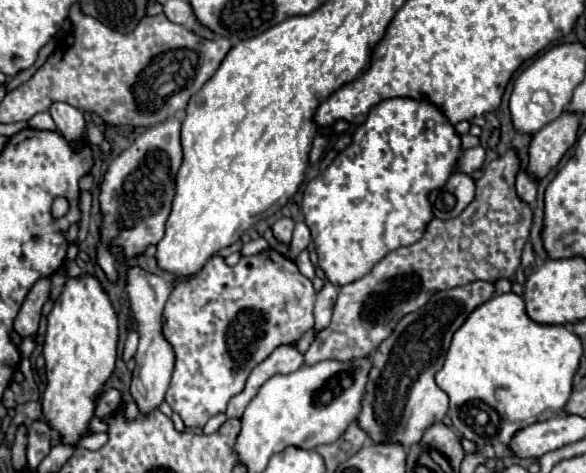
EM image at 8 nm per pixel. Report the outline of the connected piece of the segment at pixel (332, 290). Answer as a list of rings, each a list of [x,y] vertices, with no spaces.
[[[325,282],[323,290],[317,294],[317,302],[315,302],[315,310],[313,310],[313,314],[315,314],[315,326],[313,326],[315,336],[329,326],[335,300],[337,300],[337,288],[333,284]]]

